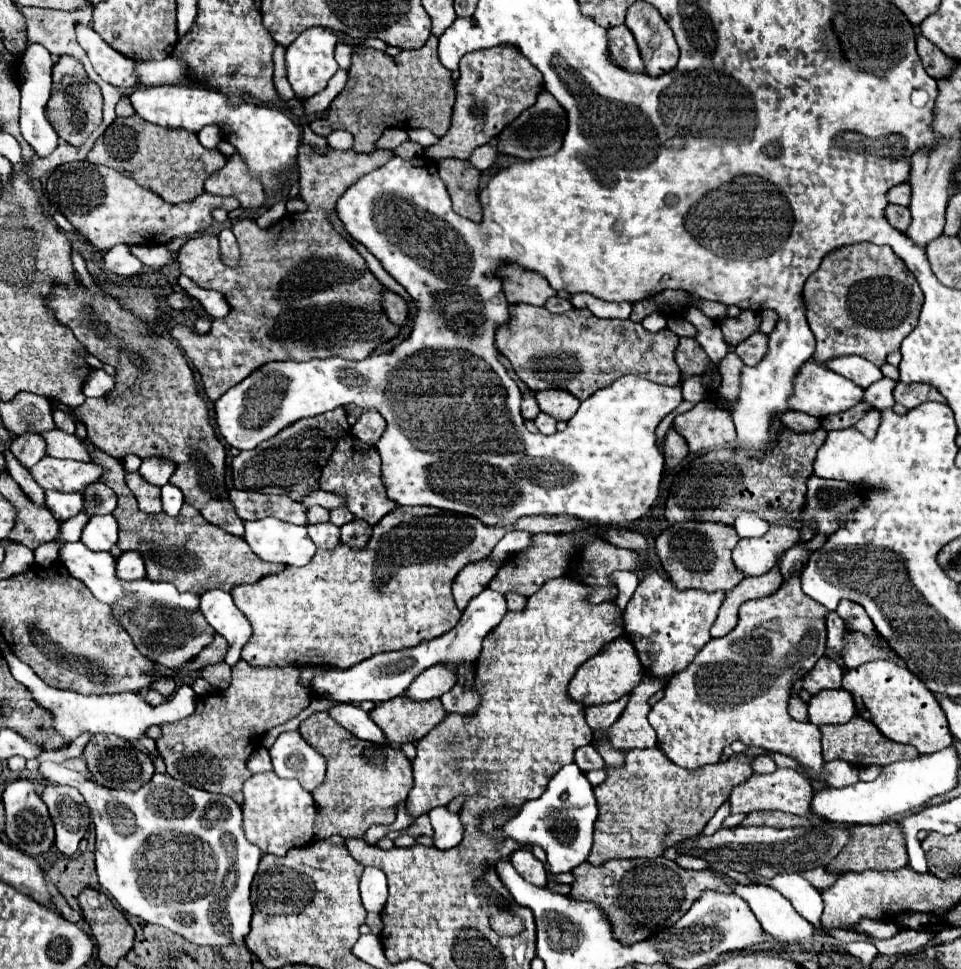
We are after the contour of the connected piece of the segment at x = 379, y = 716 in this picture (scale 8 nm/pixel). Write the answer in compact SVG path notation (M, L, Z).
M405 696L375 706L369 716L385 732L389 742L405 744L421 740L445 716L439 698L415 702Z

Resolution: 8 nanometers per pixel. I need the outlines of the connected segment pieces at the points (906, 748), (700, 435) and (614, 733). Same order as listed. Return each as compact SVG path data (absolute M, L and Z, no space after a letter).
M853 716L847 724L825 724L819 728L821 730L821 742L823 742L823 760L831 762L831 760L845 760L849 764L855 764L857 768L865 768L871 764L877 766L887 766L893 764L897 760L909 760L909 758L917 758L919 752L917 748L909 746L909 744L899 744L893 742L885 736L881 736L881 732L877 728L873 728L873 724L869 720L863 720L861 716Z
M699 402L689 412L679 414L673 420L673 428L687 440L691 452L699 450L719 450L723 444L735 440L735 426L731 422L729 412L717 402Z
M645 674L639 686L629 694L629 702L617 722L607 730L607 740L615 750L631 750L631 748L653 748L657 746L657 734L653 732L647 714L651 710L649 698L665 688L669 678L657 678Z

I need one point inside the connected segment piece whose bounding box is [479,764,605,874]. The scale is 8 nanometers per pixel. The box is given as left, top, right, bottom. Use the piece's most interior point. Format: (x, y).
(561, 821)

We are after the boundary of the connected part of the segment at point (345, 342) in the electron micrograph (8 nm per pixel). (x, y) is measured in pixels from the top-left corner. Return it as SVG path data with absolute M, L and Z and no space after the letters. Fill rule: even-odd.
M303 142L297 164L299 196L307 204L307 210L299 218L287 214L285 220L267 230L261 230L251 220L235 220L231 230L241 250L239 266L235 268L223 264L219 240L213 234L191 238L179 248L177 262L181 274L199 286L211 286L221 292L231 306L225 318L213 320L207 334L199 334L187 326L171 330L171 336L199 370L209 400L215 402L267 362L307 362L313 358L363 360L377 346L399 334L399 328L387 320L379 306L381 282L377 282L363 256L329 220L341 194L361 176L391 160L391 156L393 150L359 154L353 148L339 152L331 146L327 152L319 152L315 146Z

